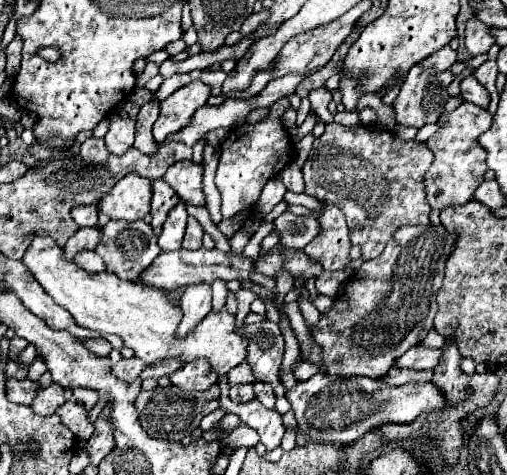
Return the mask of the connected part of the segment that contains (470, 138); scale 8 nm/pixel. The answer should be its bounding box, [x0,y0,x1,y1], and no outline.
[425,103,491,209]

